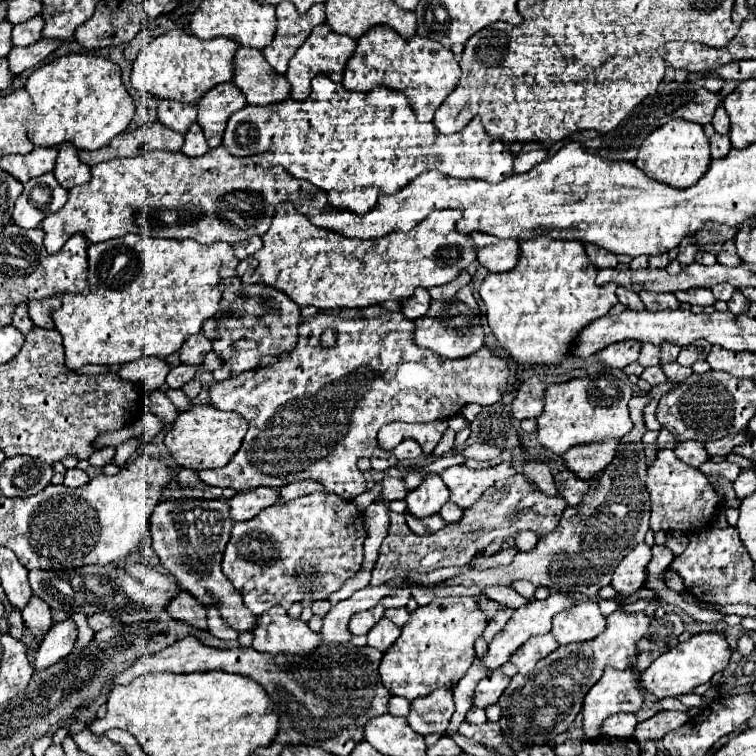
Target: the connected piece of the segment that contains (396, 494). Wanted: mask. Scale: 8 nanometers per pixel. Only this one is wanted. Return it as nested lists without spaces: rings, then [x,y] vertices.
[[[384,478],[378,484],[380,484],[380,498],[386,502],[402,500],[408,494],[408,490],[400,478]]]

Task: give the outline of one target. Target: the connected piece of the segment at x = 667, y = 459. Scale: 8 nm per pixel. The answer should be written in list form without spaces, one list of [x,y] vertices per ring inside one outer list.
[[[670,448],[658,450],[654,464],[648,468],[646,488],[652,500],[650,530],[654,532],[664,530],[688,534],[694,530],[702,530],[712,524],[714,516],[720,510],[720,498],[708,482],[708,478],[698,468],[690,468],[684,462],[680,462]]]

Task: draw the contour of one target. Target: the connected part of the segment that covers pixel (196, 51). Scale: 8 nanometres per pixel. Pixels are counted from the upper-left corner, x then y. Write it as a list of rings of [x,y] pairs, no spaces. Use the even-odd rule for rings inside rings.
[[[170,30],[168,34],[154,38],[146,48],[142,48],[134,60],[130,80],[136,90],[148,92],[156,98],[194,104],[212,86],[232,80],[232,58],[236,48],[238,44],[230,38],[220,36],[212,40],[200,40],[184,30]]]

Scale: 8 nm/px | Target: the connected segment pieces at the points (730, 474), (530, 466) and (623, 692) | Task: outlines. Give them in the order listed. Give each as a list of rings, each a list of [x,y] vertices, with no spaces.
[[[706,460],[700,470],[710,478],[710,476],[718,476],[718,478],[728,478],[728,480],[736,480],[738,474],[740,474],[740,466],[724,460],[724,462],[712,462],[712,460]]]
[[[530,460],[524,464],[524,472],[522,472],[528,480],[532,480],[538,490],[542,490],[544,494],[550,494],[550,496],[556,496],[558,490],[554,486],[554,476],[552,476],[552,470],[546,462],[536,462],[536,460]]]
[[[606,668],[604,676],[588,690],[586,698],[584,698],[584,720],[582,720],[582,728],[584,728],[584,736],[594,740],[600,736],[600,728],[602,722],[614,714],[620,712],[638,712],[642,706],[642,692],[638,688],[638,672],[634,668],[626,668],[626,670],[614,670],[614,668]]]

